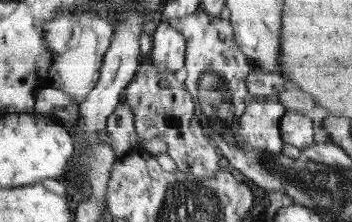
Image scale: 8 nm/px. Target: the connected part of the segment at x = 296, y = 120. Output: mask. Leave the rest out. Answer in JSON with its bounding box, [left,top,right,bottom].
[281,111,314,149]

